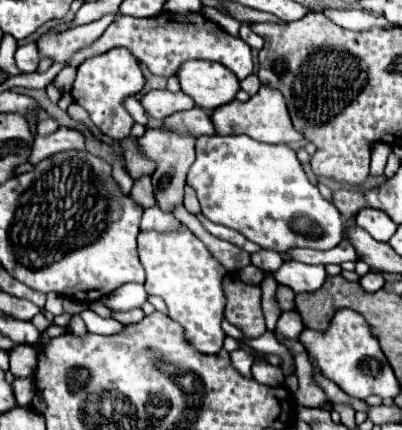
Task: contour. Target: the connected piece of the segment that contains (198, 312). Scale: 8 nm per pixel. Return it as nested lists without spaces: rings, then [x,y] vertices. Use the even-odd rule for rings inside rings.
[[[187,227],[175,231],[141,231],[137,237],[139,259],[147,271],[145,289],[149,295],[159,295],[167,305],[167,315],[185,331],[185,341],[203,355],[215,355],[223,347],[225,333],[221,329],[225,295],[223,277],[229,271],[213,257],[201,239]]]

